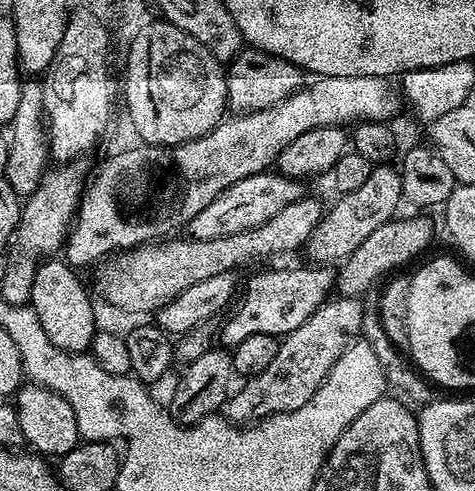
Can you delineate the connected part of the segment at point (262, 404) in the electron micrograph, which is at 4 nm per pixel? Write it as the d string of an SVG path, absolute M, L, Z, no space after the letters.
M337 295L324 301L322 307L314 310L298 330L283 337L278 346L278 354L270 361L270 366L262 374L249 376L244 384L235 389L226 401L226 416L234 424L247 426L264 420L267 416L277 416L298 406L306 406L310 398L322 386L330 374L334 362L361 335L360 327L364 317L363 303L355 296Z

